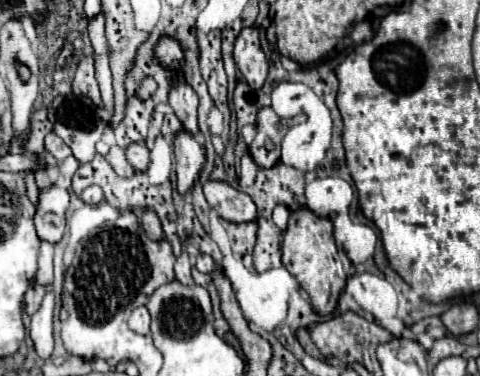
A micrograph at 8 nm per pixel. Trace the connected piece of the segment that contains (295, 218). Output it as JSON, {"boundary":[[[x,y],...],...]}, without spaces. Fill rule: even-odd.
{"boundary":[[[308,208],[290,212],[290,222],[282,240],[282,264],[298,280],[300,288],[308,292],[312,310],[320,316],[334,312],[347,278],[354,273],[354,266],[346,253],[334,244],[332,222],[328,218],[312,214]]]}

